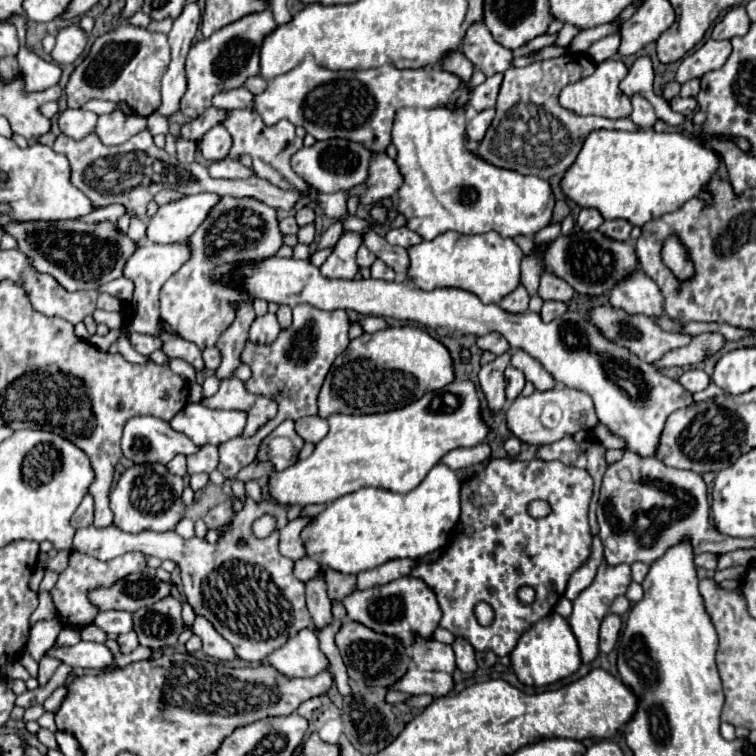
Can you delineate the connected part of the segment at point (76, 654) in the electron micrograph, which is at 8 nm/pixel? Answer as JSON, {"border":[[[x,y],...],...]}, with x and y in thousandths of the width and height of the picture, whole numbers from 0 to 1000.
{"border":[[[103,849],[101,854],[93,857],[79,857],[79,854],[69,854],[63,857],[61,868],[69,868],[90,881],[106,881],[106,884],[124,884],[124,886],[135,886],[140,881],[148,878],[148,865],[138,852],[127,852],[127,849]]]}

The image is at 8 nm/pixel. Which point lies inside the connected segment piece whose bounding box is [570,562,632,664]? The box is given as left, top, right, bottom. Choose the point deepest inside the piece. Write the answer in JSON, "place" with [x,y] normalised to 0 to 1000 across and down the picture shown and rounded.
{"place":[783,799]}

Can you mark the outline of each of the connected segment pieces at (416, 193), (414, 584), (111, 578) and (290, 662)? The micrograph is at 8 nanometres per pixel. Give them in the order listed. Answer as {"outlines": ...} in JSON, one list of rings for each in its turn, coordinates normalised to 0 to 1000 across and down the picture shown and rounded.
{"outlines":[[[[534,143],[524,148],[519,167],[519,190],[526,198],[524,217],[534,241],[524,254],[521,278],[537,288],[537,299],[561,317],[574,317],[579,310],[593,304],[601,304],[606,310],[640,310],[653,304],[667,315],[680,315],[685,310],[706,312],[714,302],[725,299],[733,275],[733,257],[728,251],[728,243],[722,238],[714,238],[712,233],[690,233],[632,209],[632,204],[614,196],[614,177],[616,148],[608,143]]],[[[534,762],[516,772],[497,775],[489,780],[468,780],[466,788],[460,788],[460,794],[455,794],[452,799],[463,820],[481,825],[484,831],[500,839],[519,841],[529,847],[537,857],[548,852],[550,841],[558,841],[561,847],[571,847],[571,839],[585,817],[574,783],[563,772],[556,772],[556,767],[545,767],[545,762]]],[[[95,730],[90,751],[85,757],[79,757],[74,775],[66,780],[66,788],[71,794],[71,802],[74,802],[74,810],[77,810],[82,828],[93,828],[93,831],[106,833],[106,831],[122,825],[132,807],[116,794],[116,783],[124,778],[135,778],[135,775],[143,778],[143,775],[153,772],[159,765],[167,765],[175,757],[188,757],[190,751],[193,751],[193,738],[185,730],[164,733],[164,735],[156,735],[151,741],[143,741],[143,743],[132,743],[132,741],[127,741],[122,735],[111,735],[106,730]]],[[[415,833],[394,836],[386,847],[362,860],[352,873],[376,894],[418,894],[434,884],[431,868],[423,862]]]]}

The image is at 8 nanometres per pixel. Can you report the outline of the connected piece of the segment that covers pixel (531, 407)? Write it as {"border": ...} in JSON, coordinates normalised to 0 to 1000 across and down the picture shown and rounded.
{"border":[[[733,513],[722,519],[706,519],[701,524],[685,524],[669,542],[672,569],[696,587],[730,587],[749,574],[762,574],[770,566],[786,566],[791,561],[783,529],[778,521],[759,513]]]}

